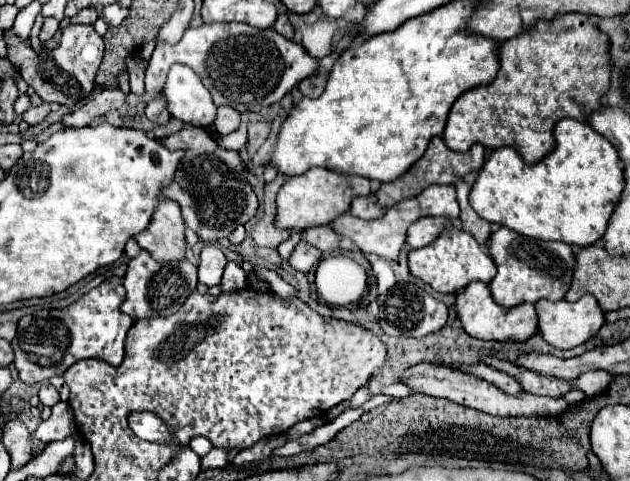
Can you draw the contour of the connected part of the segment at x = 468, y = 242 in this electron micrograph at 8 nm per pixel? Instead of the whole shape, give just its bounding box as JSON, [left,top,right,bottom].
[408,227,496,293]

